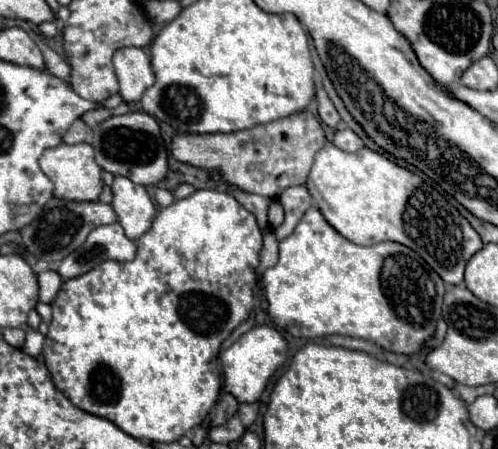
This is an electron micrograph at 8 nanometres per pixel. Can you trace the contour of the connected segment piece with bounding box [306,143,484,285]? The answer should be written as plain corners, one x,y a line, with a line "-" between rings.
326,143
320,153
316,153
312,171
306,183
316,207
322,211
324,219
348,241
356,245
376,245
380,241
396,241
410,249
414,249
448,285
460,285
464,281
464,267
470,257
482,249
480,235
472,229
472,225
452,207
444,195
440,195
434,187
426,185
416,173
396,165
384,155
360,149
356,153
346,153
332,143

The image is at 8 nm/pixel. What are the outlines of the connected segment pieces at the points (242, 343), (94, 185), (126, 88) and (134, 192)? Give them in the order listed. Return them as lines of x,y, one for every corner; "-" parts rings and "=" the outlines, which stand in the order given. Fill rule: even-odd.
270,325
252,327
220,355
224,391
234,395
238,403
256,403
260,399
268,379
284,363
286,355
288,355
288,343
274,327
270,327
=
60,143
54,149
46,149
40,157
40,169
54,183
54,197
68,201
96,201
102,193
102,169
96,165
92,157
92,145
64,145
=
122,47
114,53
114,69
120,83
120,95
126,103
138,101
154,83
150,57
142,47
=
114,177
112,193
112,207
118,215
118,223
122,225
126,237
130,241
136,241
152,227
156,207
146,193
146,187
128,181
128,177

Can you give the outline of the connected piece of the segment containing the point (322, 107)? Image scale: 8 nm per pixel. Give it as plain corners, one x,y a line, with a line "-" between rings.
318,83
316,99
318,99
318,113
320,113
320,119
322,119
322,121
332,129
332,131
336,131
336,123
340,121
340,115
336,113
332,101
326,97
326,93
324,93
324,89
322,89
320,83

